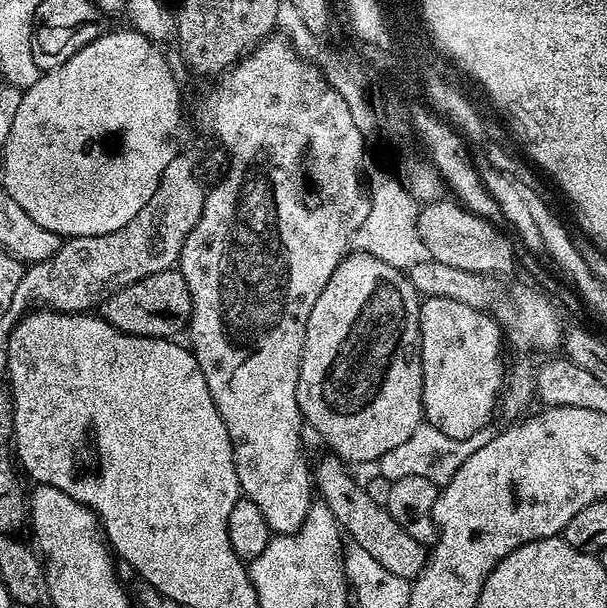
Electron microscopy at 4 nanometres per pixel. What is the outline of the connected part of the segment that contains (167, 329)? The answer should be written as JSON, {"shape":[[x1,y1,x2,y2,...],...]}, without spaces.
{"shape":[[177,268,166,269,106,294,100,306,100,315,112,327,128,335,174,339,181,329,183,332,190,324,192,295,188,295,188,283,184,283,182,272]]}

